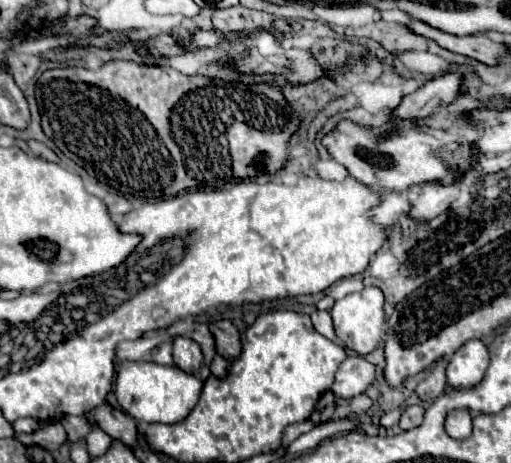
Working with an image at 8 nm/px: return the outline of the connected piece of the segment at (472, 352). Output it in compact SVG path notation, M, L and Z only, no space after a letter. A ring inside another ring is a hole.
M482 340L462 344L446 366L446 378L452 388L474 388L482 382L490 356Z

